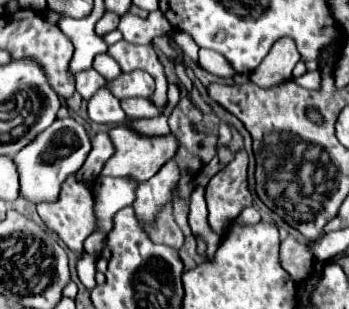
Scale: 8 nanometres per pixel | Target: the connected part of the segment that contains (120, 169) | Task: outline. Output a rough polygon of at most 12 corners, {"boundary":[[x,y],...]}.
{"boundary":[[109,129],[101,175],[147,181],[177,153],[173,133]]}

